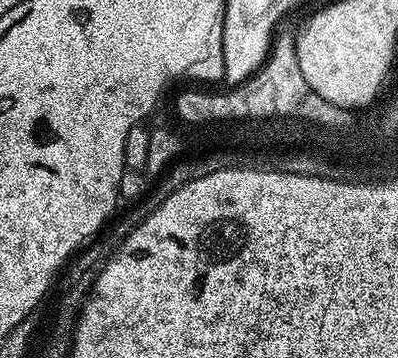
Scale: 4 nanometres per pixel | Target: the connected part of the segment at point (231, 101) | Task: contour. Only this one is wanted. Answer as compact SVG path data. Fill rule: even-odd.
M289 20L282 21L275 31L273 45L269 48L269 57L265 63L258 68L251 77L246 78L244 82L236 83L232 88L225 88L222 94L204 94L201 90L185 90L177 98L176 117L184 116L185 118L198 120L209 118L225 118L225 115L264 115L280 113L289 110L294 102L300 98L302 92L303 71L297 68L296 59L293 55L293 39L297 36L295 26L289 23Z

